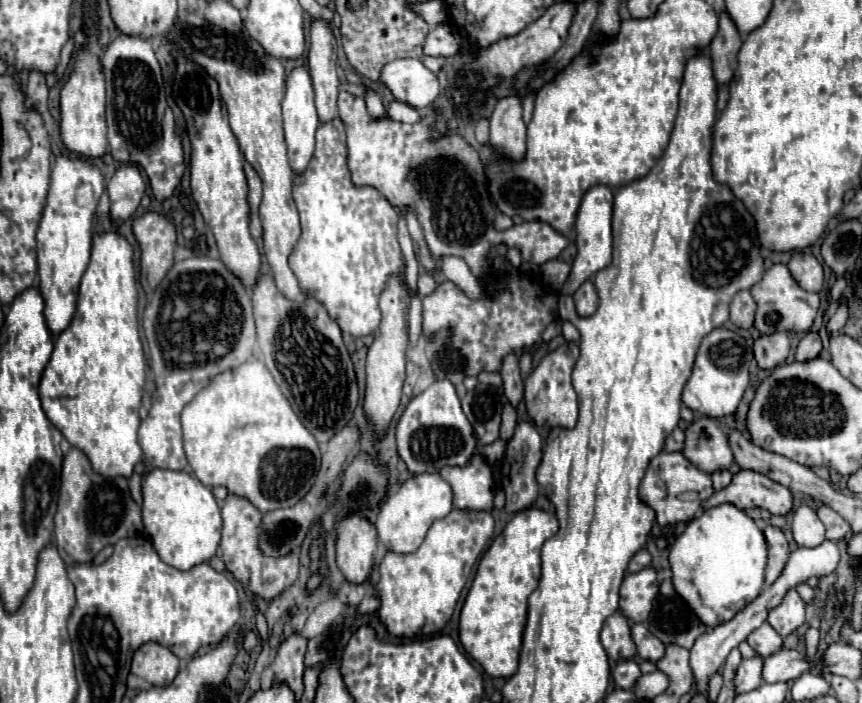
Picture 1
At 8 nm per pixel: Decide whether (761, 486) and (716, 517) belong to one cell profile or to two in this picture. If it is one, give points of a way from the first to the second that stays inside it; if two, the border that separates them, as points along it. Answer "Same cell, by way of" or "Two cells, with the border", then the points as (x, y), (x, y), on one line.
Two cells, with the border (710, 507), (723, 505), (724, 503), (731, 503), (732, 505), (738, 507), (738, 509), (743, 509), (748, 512)

